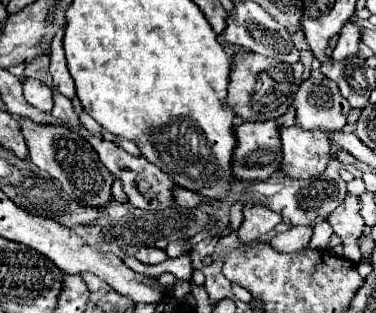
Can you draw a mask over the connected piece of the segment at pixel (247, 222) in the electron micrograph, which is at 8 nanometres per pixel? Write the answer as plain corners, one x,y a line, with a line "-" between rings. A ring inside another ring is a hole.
248,201
248,203
244,203
244,223
238,229
240,241
254,243
264,233
272,231
280,221
282,221
282,217
278,213
274,213
272,209
264,207
256,201

